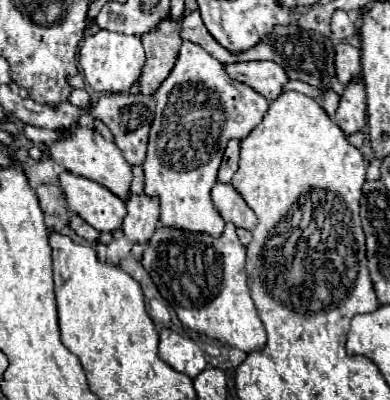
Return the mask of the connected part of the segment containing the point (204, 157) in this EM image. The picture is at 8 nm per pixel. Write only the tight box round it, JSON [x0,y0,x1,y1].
[142,41,268,237]

